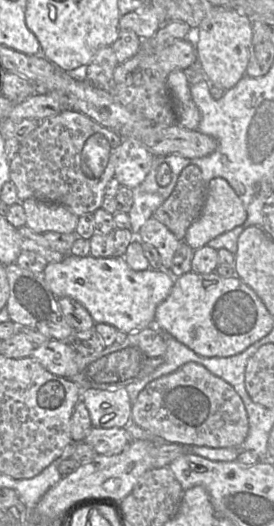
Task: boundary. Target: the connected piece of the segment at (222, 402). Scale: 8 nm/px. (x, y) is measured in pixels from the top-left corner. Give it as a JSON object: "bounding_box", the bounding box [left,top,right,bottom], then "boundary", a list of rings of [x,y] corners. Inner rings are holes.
{"bounding_box":[131,362,249,449],"boundary":[[[196,362],[147,384],[132,405],[131,421],[167,443],[183,446],[240,449],[249,431],[247,412],[235,389]]]}

